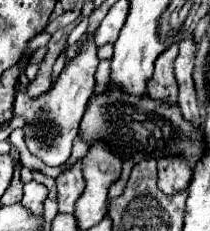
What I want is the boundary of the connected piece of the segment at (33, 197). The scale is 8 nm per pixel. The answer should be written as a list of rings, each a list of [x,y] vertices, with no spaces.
[[[29,181],[29,183],[25,183],[25,193],[23,193],[21,203],[27,205],[31,211],[41,213],[43,211],[43,201],[47,199],[47,195],[49,195],[49,189],[43,183]]]

